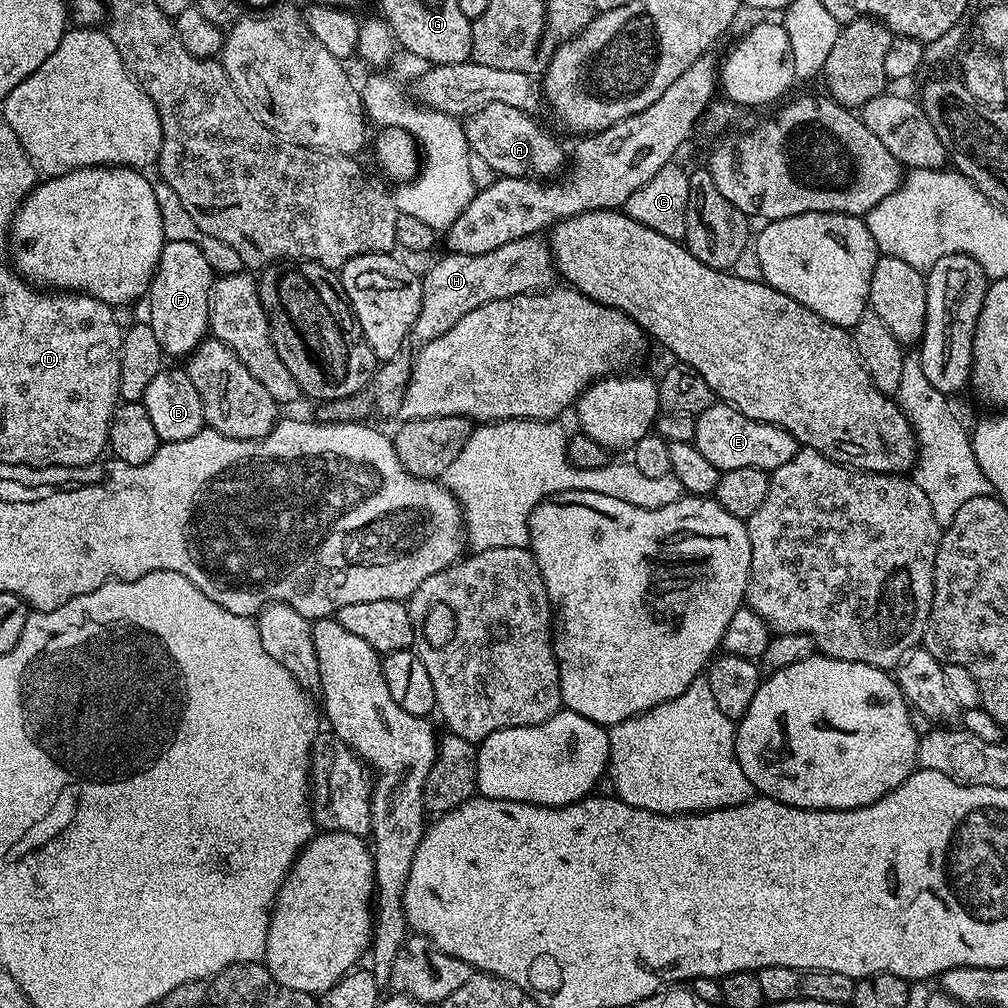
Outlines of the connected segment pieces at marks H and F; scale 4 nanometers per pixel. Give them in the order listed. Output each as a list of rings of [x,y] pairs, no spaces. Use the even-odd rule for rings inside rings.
[[[539,235],[518,238],[514,242],[506,242],[506,246],[498,246],[498,250],[490,250],[486,254],[458,254],[457,252],[444,254],[444,257],[428,273],[423,273],[420,282],[422,306],[418,310],[418,318],[412,327],[411,339],[416,340],[417,345],[422,345],[434,338],[442,338],[448,333],[450,326],[462,322],[462,318],[466,318],[466,314],[470,314],[470,310],[478,310],[478,306],[482,306],[486,302],[547,289],[554,280],[554,261],[549,241],[540,239],[544,238]]]
[[[173,240],[165,243],[146,297],[148,303],[146,323],[154,330],[154,338],[158,338],[158,346],[165,357],[187,358],[209,335],[208,298],[212,295],[213,279],[214,273],[210,262],[206,262],[206,257],[203,256],[202,250],[198,250],[198,246],[190,242]]]

